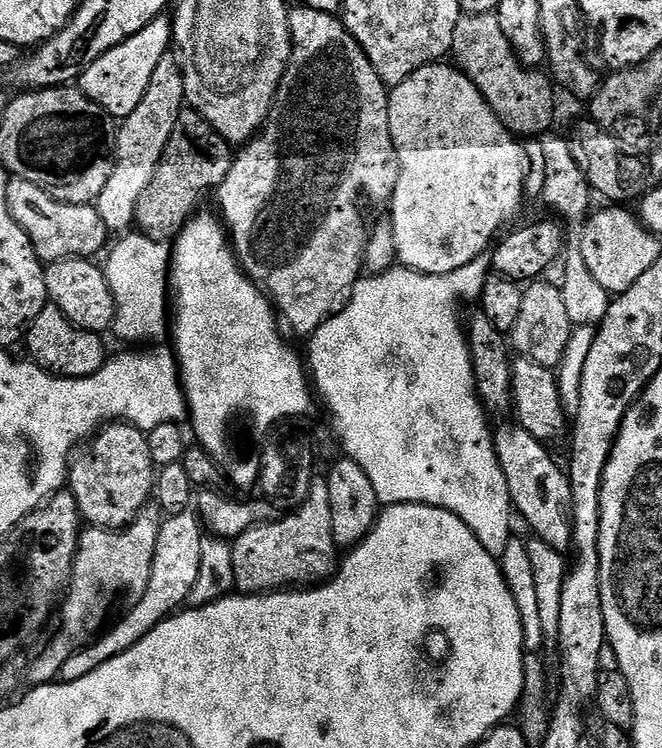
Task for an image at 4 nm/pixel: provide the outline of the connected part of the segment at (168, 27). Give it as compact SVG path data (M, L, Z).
M167 15L160 16L150 22L150 26L142 26L134 38L118 42L114 50L106 50L98 62L81 74L78 87L109 117L123 118L134 114L134 110L138 110L138 102L142 102L142 94L146 94L146 86L150 86L150 78L154 78L154 70L158 70L158 62L166 59L172 45L172 21Z

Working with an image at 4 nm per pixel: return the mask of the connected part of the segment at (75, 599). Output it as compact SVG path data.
M149 502L136 515L134 522L124 528L113 530L88 526L81 531L76 547L76 561L72 567L72 582L66 589L59 609L60 633L29 662L29 685L51 684L59 677L66 660L80 648L87 647L105 627L103 624L108 616L108 607L115 602L116 596L128 592L129 601L132 602L143 597L150 583L150 568L154 561L161 521L160 505Z

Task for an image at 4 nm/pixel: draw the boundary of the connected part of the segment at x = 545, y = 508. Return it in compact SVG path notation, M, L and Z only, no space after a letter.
M515 422L495 429L494 445L497 462L506 478L513 509L532 527L531 535L546 542L556 553L569 551L572 543L572 499L567 471L548 457L545 445L534 434Z

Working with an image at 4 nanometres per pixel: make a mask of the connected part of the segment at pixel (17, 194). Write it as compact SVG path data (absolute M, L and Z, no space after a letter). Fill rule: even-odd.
M15 178L8 182L8 209L20 229L27 234L32 249L41 262L92 258L110 239L110 233L92 204L58 202L46 190L25 180Z

